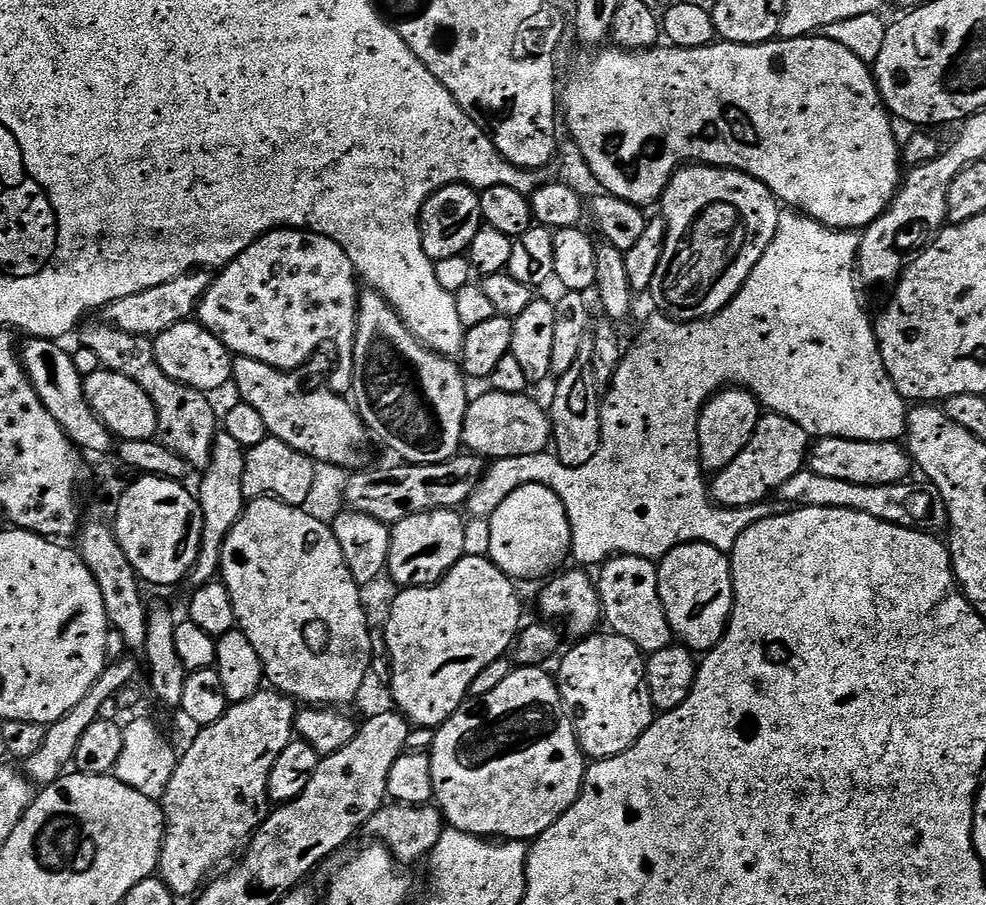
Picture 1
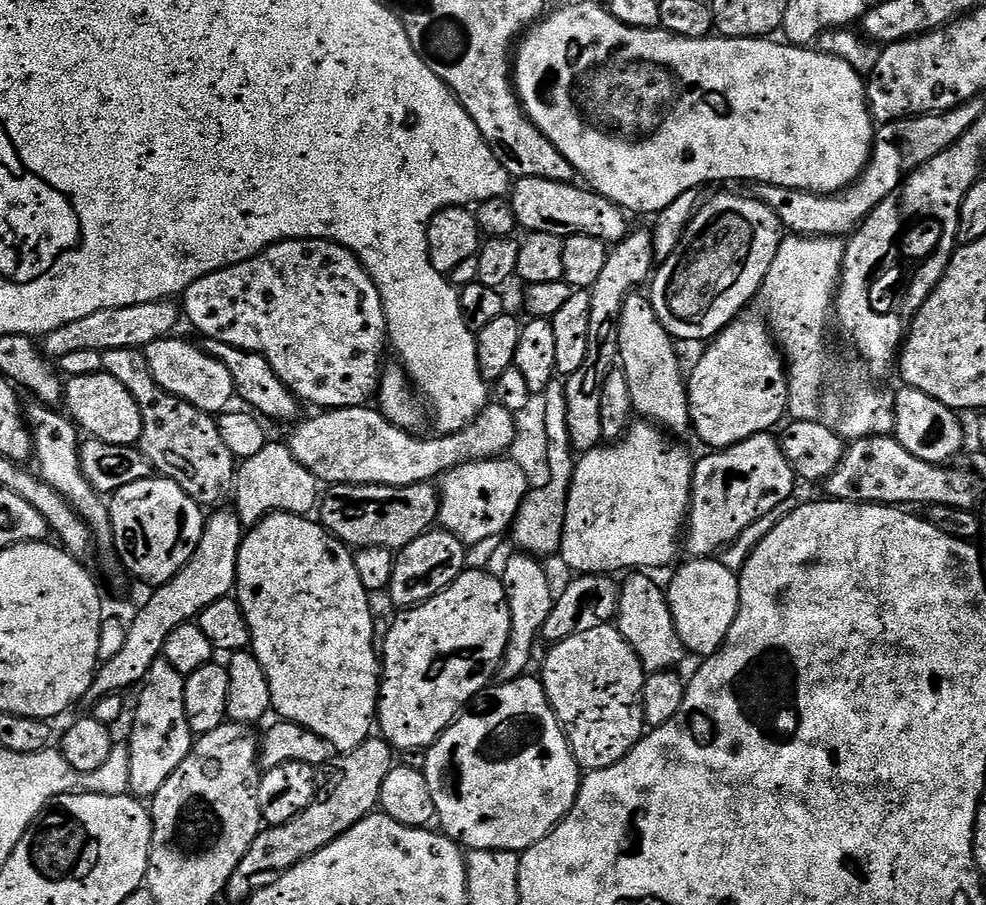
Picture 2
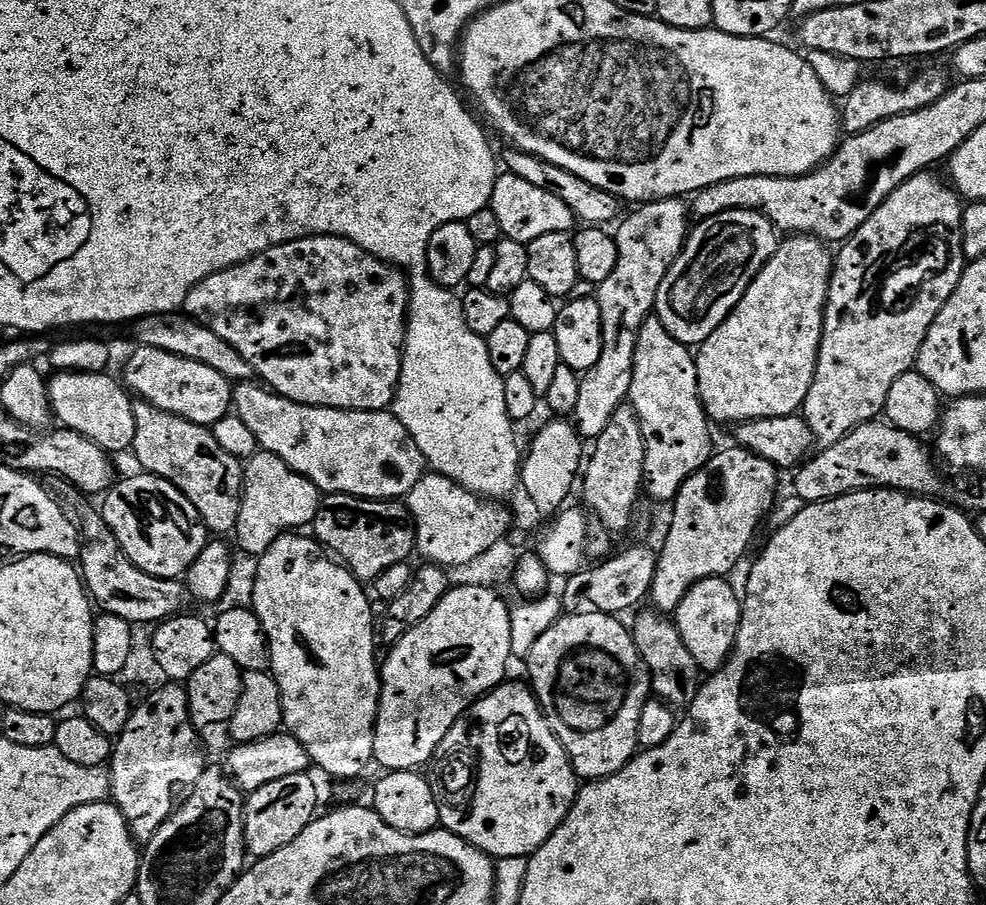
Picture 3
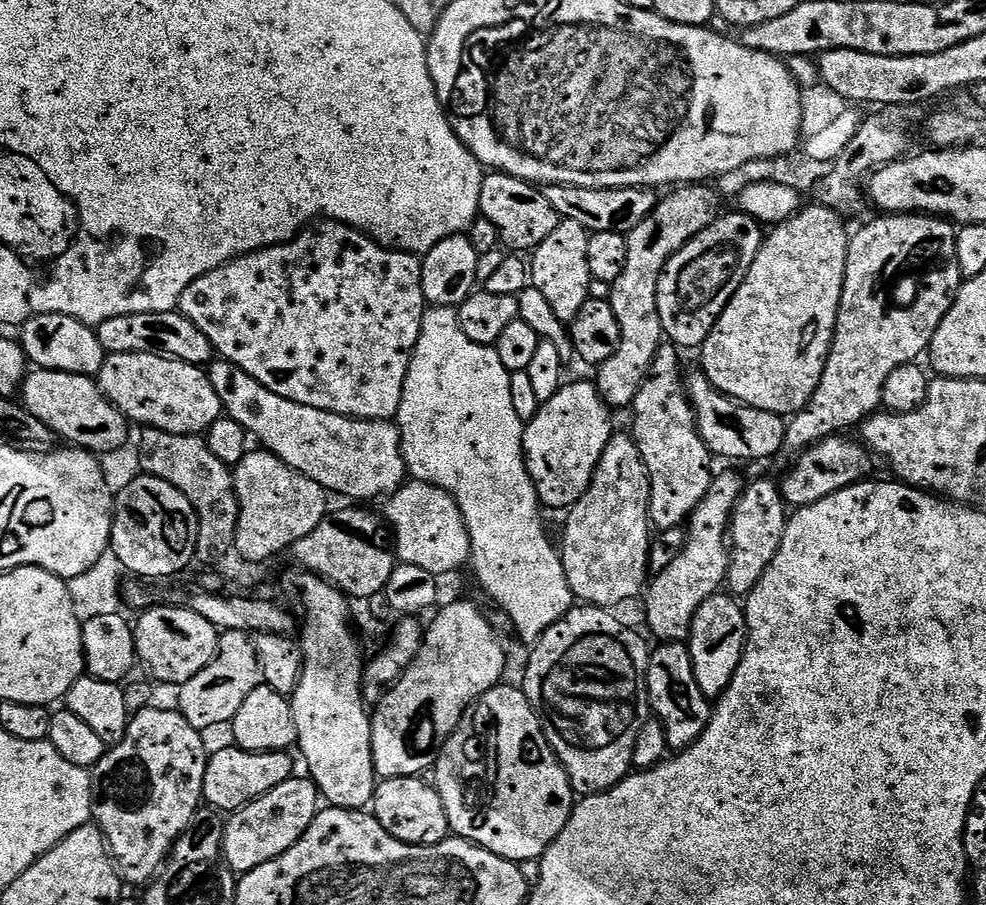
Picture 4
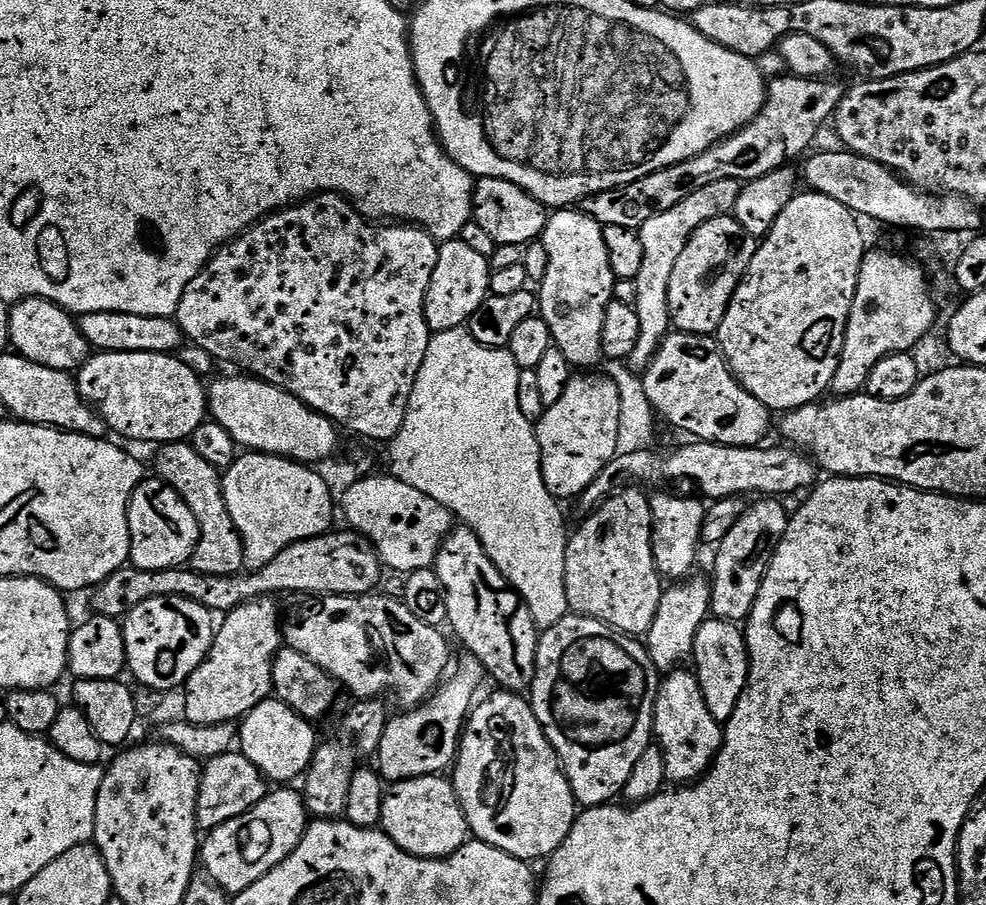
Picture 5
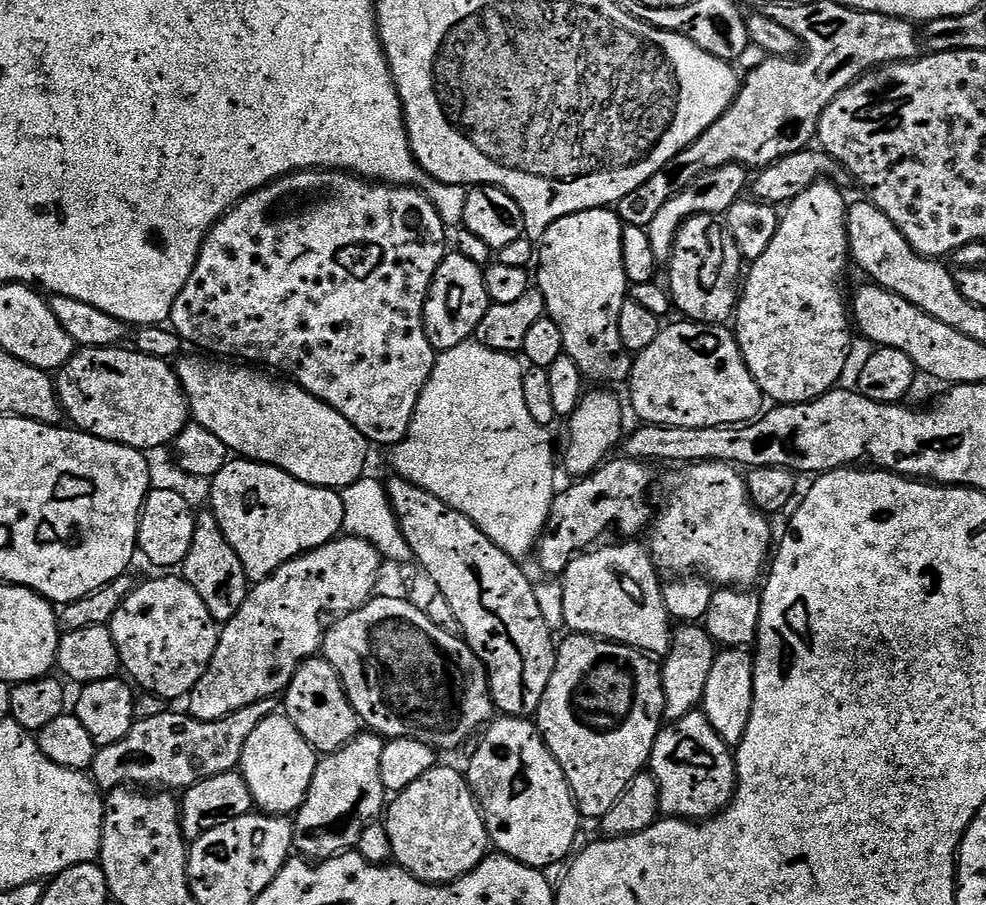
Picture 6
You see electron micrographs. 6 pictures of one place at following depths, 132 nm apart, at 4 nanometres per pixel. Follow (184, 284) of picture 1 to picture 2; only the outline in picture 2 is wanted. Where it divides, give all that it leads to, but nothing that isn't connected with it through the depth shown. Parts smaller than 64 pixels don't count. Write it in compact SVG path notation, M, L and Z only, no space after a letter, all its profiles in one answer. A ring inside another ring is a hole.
M175 299L142 302L138 306L122 306L114 310L98 310L98 314L89 314L75 322L66 322L66 326L58 326L58 330L49 332L43 337L42 351L49 360L58 362L66 358L66 354L75 354L78 350L103 353L127 348L143 350L150 346L150 342L169 339L175 333L172 331L179 320L182 320L182 308Z

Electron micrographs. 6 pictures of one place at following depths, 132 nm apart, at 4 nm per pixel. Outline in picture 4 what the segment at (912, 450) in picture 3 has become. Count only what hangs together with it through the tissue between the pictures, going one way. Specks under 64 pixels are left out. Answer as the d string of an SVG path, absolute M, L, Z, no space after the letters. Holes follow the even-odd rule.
M844 434L827 436L795 457L796 465L785 474L784 480L779 481L785 504L793 509L817 504L822 502L822 498L830 498L830 494L838 494L838 490L846 490L851 484L861 483L871 473L868 471L874 460L868 449L859 439L848 438Z

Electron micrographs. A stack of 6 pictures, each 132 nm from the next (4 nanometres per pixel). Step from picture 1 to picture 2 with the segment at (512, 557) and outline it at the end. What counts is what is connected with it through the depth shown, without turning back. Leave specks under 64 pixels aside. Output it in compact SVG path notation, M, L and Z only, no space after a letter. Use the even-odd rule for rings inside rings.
M561 379L552 380L544 391L546 398L546 435L550 461L551 482L540 489L533 488L521 499L520 508L513 521L512 534L515 545L525 553L537 558L554 556L559 553L561 538L564 533L565 508L569 496L569 486L573 480L576 454L570 442L569 426L566 425L566 396Z

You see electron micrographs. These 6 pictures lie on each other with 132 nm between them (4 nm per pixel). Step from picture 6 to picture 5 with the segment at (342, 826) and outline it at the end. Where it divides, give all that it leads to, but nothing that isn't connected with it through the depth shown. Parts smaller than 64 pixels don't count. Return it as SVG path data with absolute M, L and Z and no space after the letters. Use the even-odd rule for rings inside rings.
M383 699L361 700L348 708L348 713L340 720L336 733L328 741L321 743L312 756L307 772L302 777L302 795L309 817L318 820L334 820L345 815L348 806L348 791L352 775L365 763L367 756L375 757L380 751L382 734L390 719L390 711Z

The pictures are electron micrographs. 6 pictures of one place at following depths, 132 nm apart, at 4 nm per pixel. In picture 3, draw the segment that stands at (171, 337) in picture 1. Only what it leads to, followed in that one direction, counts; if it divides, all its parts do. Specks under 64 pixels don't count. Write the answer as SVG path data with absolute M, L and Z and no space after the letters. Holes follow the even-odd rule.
M143 346L135 350L137 352L125 362L122 375L129 393L158 406L158 410L166 410L178 418L186 418L186 422L205 426L218 422L218 418L233 411L233 381L218 374L218 370L202 366L202 362L190 362L190 358L182 358L166 350Z

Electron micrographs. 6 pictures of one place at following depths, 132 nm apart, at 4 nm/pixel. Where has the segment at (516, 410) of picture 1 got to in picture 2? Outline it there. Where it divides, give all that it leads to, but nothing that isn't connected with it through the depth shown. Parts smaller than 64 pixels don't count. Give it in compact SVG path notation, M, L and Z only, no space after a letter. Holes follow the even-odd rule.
M492 402L483 409L460 432L433 436L428 440L394 426L384 415L372 406L359 408L331 409L320 412L316 417L299 421L288 445L295 457L315 476L317 481L331 486L334 484L376 484L376 485L414 485L429 483L439 479L445 472L470 461L497 459L505 455L515 440L515 415Z

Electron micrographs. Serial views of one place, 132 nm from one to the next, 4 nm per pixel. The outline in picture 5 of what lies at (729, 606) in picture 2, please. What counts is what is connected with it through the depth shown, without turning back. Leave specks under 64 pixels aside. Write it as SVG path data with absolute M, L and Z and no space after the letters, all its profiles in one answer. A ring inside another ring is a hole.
M704 620L702 626L698 626L698 638L694 638L692 660L710 714L714 714L716 720L727 722L730 714L734 714L734 706L738 706L738 698L742 698L742 690L746 690L748 681L748 641L741 625L731 620Z

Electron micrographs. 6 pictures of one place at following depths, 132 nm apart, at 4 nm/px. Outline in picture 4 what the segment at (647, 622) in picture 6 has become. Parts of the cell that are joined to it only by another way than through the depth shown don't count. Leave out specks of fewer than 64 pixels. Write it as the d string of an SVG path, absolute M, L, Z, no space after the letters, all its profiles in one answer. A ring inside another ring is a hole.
M617 431L602 451L588 489L567 513L564 537L558 540L566 582L577 601L612 610L615 604L624 604L645 591L650 580L648 511L651 505L652 487L640 448L629 433L627 436Z

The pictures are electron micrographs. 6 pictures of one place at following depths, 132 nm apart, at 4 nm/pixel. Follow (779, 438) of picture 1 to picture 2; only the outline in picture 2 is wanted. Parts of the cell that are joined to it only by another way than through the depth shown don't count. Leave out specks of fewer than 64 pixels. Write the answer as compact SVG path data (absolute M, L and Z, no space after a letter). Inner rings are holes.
M759 432L750 438L746 438L742 442L738 442L729 448L721 448L719 450L712 450L707 453L709 456L704 456L695 461L692 470L692 502L688 505L688 519L686 521L686 531L682 536L683 551L688 551L687 554L692 558L712 558L721 550L733 544L736 539L742 534L742 530L746 530L746 526L750 526L750 522L758 522L758 518L762 518L762 514L770 514L770 510L774 510L778 506L778 502L786 502L793 499L796 484L798 485L798 477L796 471L790 466L790 462L786 458L786 454L782 454L782 446L779 439L772 432Z

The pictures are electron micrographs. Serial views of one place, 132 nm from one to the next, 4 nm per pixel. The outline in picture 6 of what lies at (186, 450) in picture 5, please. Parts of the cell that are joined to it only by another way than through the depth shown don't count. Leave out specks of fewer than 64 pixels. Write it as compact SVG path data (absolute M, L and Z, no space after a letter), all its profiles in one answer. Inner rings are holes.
M204 510L204 513L201 511L196 517L194 538L182 565L182 578L194 586L194 594L206 602L206 610L210 610L217 625L228 624L230 618L242 610L242 602L246 602L250 581L242 566L242 558L238 558L238 554L234 554L234 546L226 542L222 526L218 526L216 515L210 510Z

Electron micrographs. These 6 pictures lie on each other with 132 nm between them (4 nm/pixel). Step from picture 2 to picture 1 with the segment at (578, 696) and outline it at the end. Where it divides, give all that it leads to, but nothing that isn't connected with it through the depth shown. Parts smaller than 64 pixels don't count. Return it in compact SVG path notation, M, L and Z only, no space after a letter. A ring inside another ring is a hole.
M615 634L600 635L575 641L571 645L573 648L559 657L560 669L554 672L560 700L576 731L580 751L593 761L621 756L638 742L654 719L648 682L644 678L645 653L626 638Z

